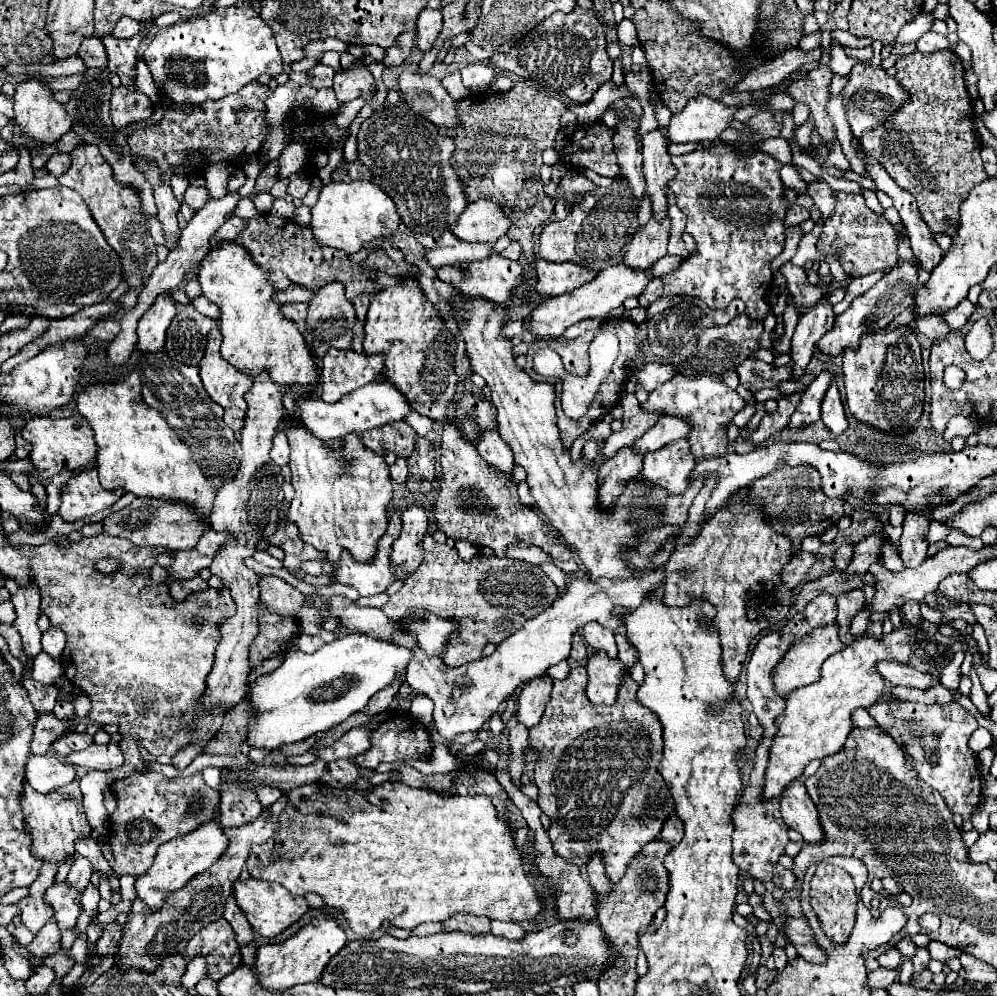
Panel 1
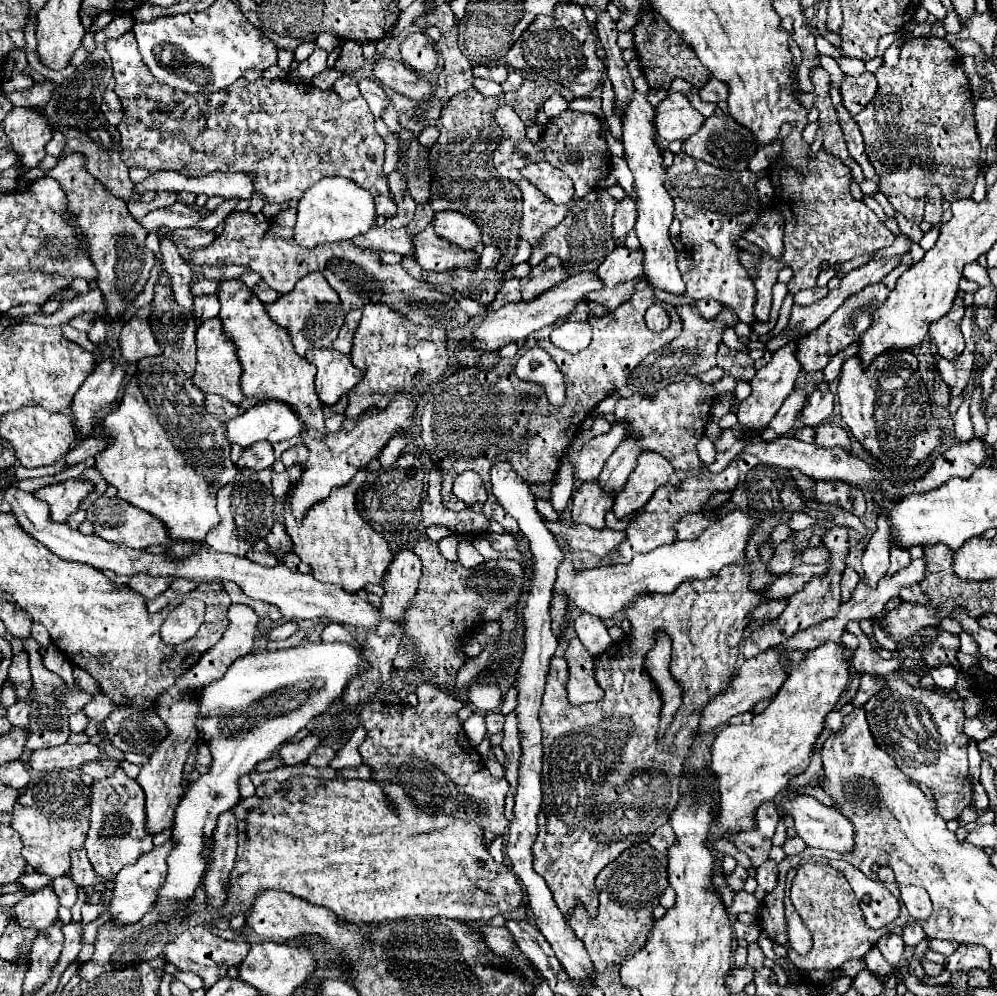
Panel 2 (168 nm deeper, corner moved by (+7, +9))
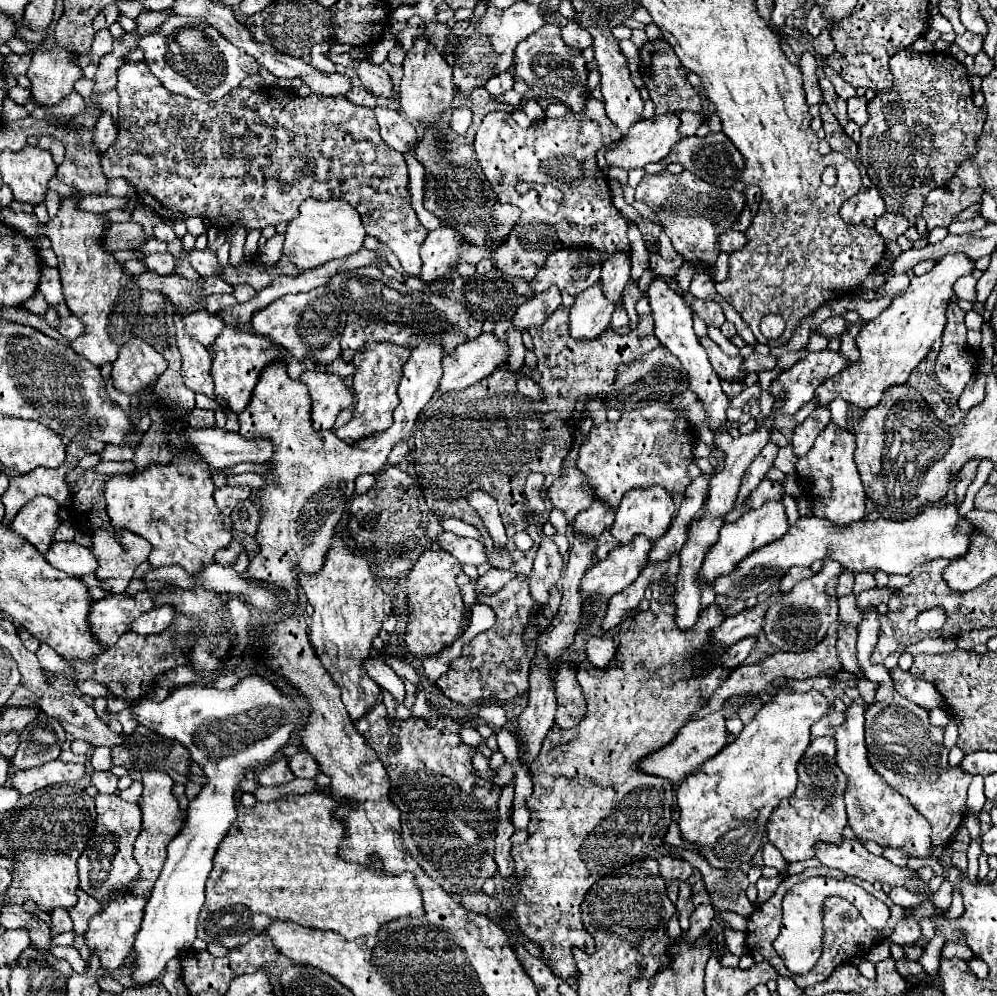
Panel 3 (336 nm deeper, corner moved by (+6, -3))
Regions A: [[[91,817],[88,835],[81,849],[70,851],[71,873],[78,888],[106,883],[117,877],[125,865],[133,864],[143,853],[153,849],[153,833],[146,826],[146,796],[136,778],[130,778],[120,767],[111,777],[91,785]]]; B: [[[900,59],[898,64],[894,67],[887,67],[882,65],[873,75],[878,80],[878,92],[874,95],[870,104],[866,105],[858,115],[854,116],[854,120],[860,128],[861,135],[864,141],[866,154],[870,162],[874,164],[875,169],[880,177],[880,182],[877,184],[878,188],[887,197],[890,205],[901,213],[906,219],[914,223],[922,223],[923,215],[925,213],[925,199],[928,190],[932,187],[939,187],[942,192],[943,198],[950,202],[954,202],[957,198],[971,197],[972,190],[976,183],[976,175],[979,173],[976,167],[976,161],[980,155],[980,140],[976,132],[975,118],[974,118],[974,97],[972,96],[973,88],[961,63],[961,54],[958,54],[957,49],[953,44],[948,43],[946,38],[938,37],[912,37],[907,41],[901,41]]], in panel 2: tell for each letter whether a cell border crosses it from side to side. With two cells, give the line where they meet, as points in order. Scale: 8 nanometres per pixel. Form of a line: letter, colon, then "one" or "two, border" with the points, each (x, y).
A: two, border (82, 848), (86, 851), (87, 858), (93, 868), (107, 879)
B: one

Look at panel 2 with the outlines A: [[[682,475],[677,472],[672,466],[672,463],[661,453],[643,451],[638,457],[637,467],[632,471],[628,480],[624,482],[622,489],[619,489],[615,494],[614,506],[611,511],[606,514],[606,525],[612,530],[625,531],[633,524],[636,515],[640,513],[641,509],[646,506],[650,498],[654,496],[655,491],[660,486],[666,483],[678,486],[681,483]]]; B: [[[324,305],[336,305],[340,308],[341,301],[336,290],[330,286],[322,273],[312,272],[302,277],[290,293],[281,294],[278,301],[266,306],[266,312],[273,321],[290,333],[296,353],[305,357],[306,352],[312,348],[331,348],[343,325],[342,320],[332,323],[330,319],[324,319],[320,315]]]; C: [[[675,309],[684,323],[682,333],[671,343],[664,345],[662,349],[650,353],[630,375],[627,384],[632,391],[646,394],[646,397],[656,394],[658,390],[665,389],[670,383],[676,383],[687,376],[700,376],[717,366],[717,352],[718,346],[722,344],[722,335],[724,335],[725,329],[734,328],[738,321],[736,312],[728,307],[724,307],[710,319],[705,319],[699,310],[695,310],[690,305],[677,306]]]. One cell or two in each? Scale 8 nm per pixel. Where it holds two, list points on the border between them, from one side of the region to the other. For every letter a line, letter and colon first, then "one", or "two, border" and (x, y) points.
A: two, border (611, 511), (619, 517), (630, 513), (635, 515)
B: one
C: one

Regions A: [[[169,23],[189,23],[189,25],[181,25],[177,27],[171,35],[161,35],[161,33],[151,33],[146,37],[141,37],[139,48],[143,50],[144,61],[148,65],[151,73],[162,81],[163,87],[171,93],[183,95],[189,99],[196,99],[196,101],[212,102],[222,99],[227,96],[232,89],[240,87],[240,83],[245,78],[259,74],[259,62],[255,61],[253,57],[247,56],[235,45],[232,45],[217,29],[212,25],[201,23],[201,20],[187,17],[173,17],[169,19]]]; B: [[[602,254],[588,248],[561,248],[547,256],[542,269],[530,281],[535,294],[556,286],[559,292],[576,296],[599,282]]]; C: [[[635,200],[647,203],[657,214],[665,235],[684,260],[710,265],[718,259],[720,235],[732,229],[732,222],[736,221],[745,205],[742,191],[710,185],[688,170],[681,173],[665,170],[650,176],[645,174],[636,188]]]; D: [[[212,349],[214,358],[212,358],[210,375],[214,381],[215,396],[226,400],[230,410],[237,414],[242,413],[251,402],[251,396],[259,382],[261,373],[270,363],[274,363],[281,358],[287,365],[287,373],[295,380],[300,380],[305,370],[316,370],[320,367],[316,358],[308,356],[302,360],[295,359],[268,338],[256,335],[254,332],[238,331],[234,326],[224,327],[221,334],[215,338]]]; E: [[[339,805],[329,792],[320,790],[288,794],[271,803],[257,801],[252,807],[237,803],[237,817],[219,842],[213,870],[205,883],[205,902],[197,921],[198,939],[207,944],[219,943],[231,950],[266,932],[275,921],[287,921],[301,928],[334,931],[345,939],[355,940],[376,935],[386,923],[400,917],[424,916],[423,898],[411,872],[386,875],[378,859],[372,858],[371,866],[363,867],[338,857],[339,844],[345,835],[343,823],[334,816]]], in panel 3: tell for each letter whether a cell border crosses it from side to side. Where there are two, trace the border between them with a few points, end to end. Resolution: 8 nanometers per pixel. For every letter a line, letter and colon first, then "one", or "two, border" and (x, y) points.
A: one
B: one
C: one
D: one
E: one

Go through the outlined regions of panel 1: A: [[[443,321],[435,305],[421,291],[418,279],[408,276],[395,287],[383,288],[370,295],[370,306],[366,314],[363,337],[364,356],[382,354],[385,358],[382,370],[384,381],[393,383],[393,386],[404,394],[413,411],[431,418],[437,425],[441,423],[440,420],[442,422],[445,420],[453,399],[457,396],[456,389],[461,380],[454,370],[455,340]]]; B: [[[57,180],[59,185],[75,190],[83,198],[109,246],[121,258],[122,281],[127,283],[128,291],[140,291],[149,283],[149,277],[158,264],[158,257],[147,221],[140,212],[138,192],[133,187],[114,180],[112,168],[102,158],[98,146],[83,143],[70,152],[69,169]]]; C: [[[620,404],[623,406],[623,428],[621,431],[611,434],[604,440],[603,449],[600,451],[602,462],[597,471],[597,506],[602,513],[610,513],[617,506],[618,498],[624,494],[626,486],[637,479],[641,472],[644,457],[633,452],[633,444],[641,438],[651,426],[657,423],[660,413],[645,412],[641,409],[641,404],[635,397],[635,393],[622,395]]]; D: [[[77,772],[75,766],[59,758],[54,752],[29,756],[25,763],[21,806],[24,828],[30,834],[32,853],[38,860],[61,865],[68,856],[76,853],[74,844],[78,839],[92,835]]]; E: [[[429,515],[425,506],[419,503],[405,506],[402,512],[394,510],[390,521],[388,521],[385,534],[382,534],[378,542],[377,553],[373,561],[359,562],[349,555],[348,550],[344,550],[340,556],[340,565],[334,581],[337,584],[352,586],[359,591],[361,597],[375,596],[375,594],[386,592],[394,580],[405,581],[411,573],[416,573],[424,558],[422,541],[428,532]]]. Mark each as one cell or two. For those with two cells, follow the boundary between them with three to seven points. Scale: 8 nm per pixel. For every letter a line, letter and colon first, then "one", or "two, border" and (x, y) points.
A: one
B: one
C: two, border (631, 447), (622, 447), (613, 457), (602, 461)
D: two, border (76, 778), (44, 793), (36, 791), (28, 784), (24, 785)
E: two, border (401, 512), (399, 514), (400, 533), (394, 540), (389, 555), (389, 565), (395, 579)

